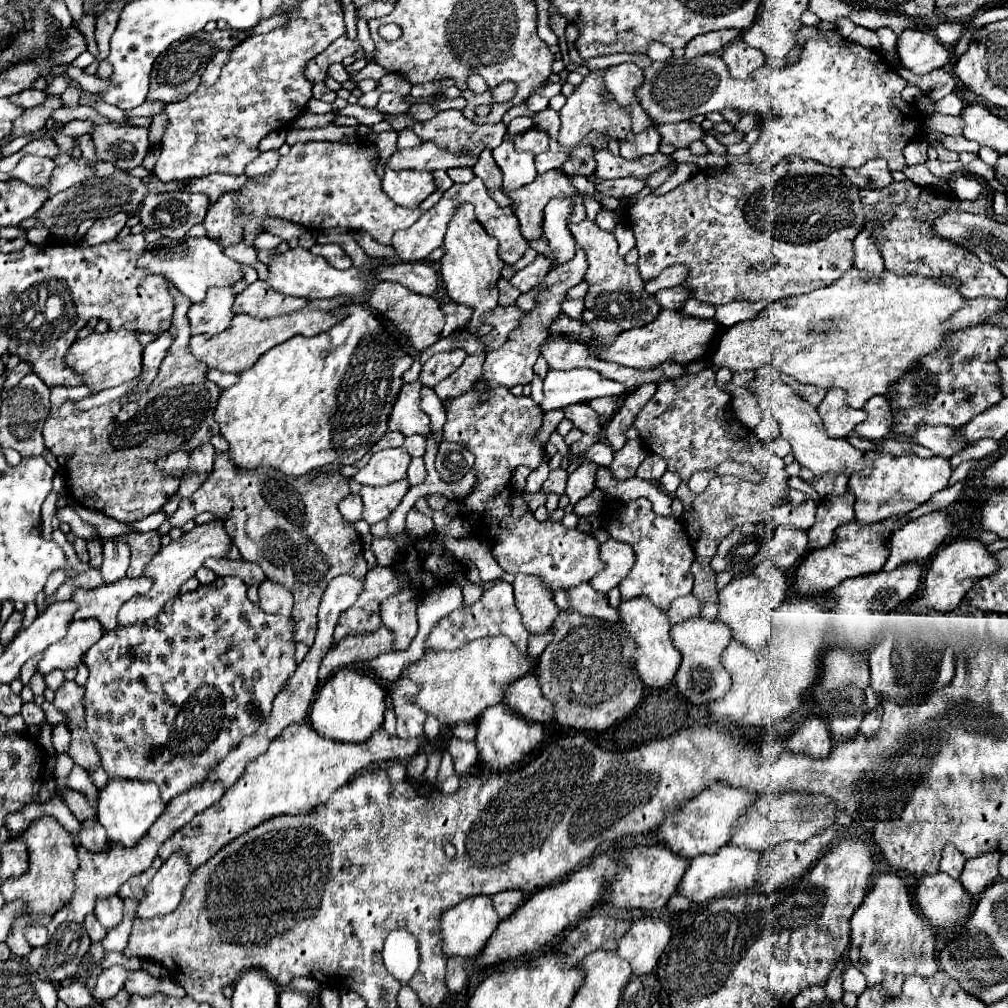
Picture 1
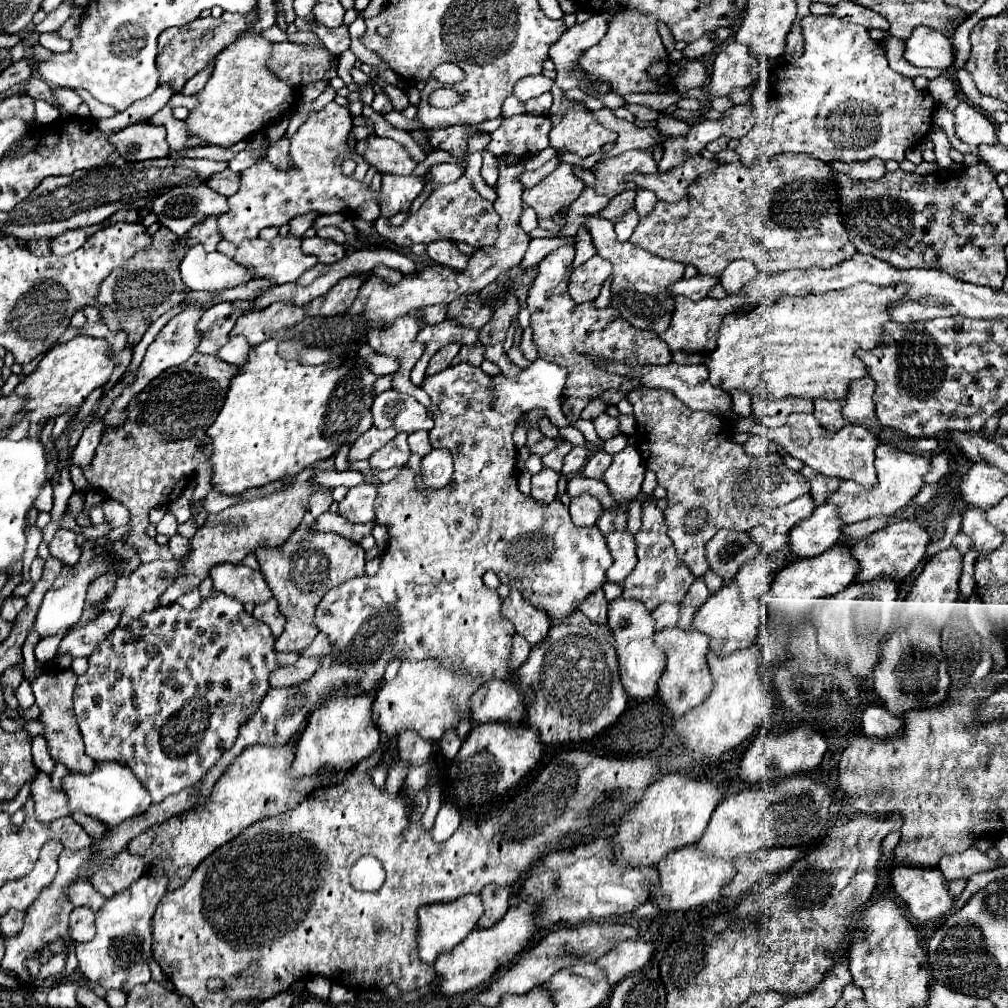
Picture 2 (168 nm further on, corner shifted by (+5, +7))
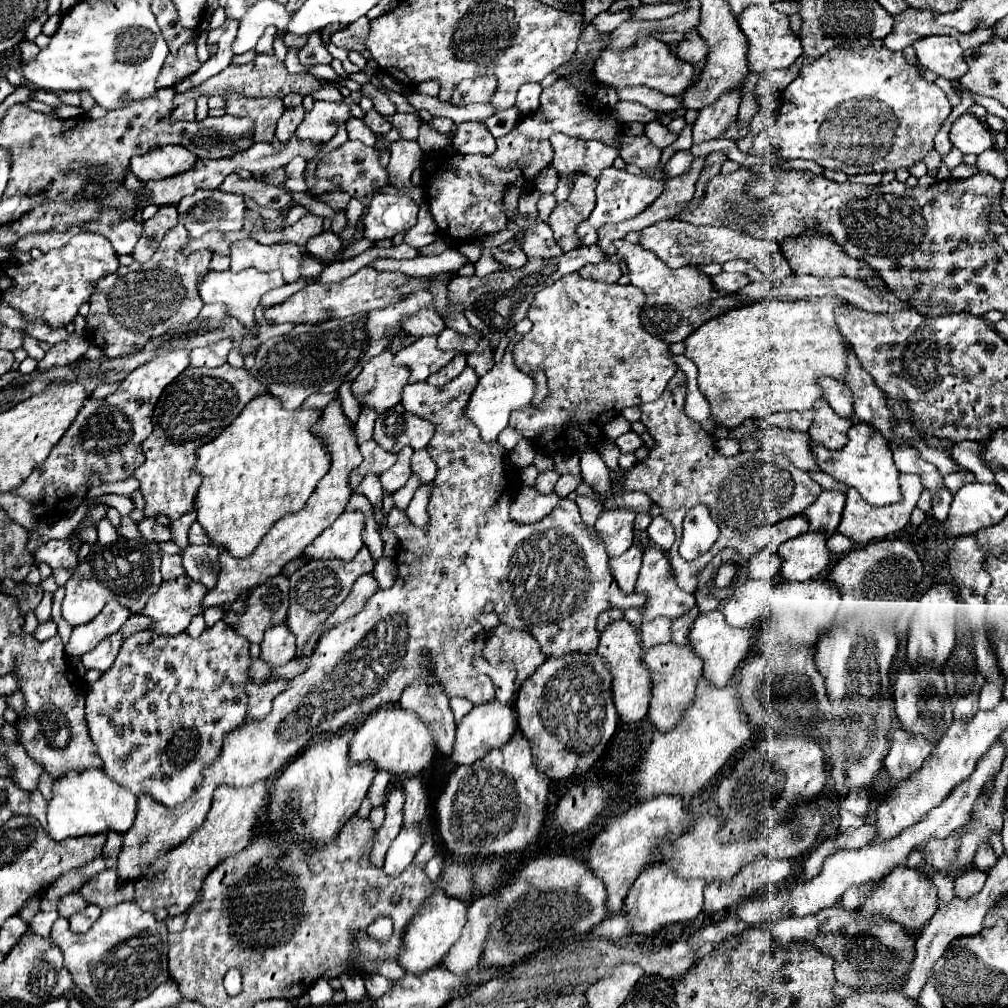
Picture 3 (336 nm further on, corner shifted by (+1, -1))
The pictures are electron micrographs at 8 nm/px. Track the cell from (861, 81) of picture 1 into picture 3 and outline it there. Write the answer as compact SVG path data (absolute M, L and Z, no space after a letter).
M874 46L832 48L818 60L800 68L800 76L790 82L782 94L778 122L754 138L750 154L766 156L774 148L778 156L788 160L814 160L826 170L838 170L844 174L910 168L916 162L922 162L926 154L934 150L934 136L950 112L952 106L946 94L936 84L926 82L918 68L906 62L902 52L892 52L888 48L876 50Z

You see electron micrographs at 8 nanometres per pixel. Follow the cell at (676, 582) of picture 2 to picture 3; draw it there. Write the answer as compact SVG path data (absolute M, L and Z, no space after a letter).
M656 546L646 548L636 582L636 592L648 594L648 604L642 610L644 622L650 622L650 618L656 616L666 616L674 620L696 606L694 596L678 588L672 578L674 576L666 554Z

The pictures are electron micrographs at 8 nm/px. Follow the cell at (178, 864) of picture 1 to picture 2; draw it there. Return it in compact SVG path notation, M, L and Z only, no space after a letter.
M146 874L122 894L106 900L104 908L96 914L96 936L92 942L78 944L76 958L80 962L80 970L84 976L96 984L102 984L106 990L116 988L122 992L130 992L136 984L150 982L150 968L146 962L146 954L152 954L152 934L150 920L154 910L168 888L166 876Z

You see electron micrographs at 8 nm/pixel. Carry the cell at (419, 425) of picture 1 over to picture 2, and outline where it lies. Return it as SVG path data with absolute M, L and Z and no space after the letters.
M386 390L374 398L372 416L376 428L394 428L398 432L416 432L416 430L432 430L434 420L426 414L426 408L414 398L406 394L398 394L396 390Z

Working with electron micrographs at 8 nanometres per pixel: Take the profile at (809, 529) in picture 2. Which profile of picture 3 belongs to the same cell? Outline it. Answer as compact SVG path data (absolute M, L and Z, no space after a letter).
M806 532L784 542L778 552L784 562L780 576L790 582L804 582L822 574L830 562L826 540L828 538L822 532Z

